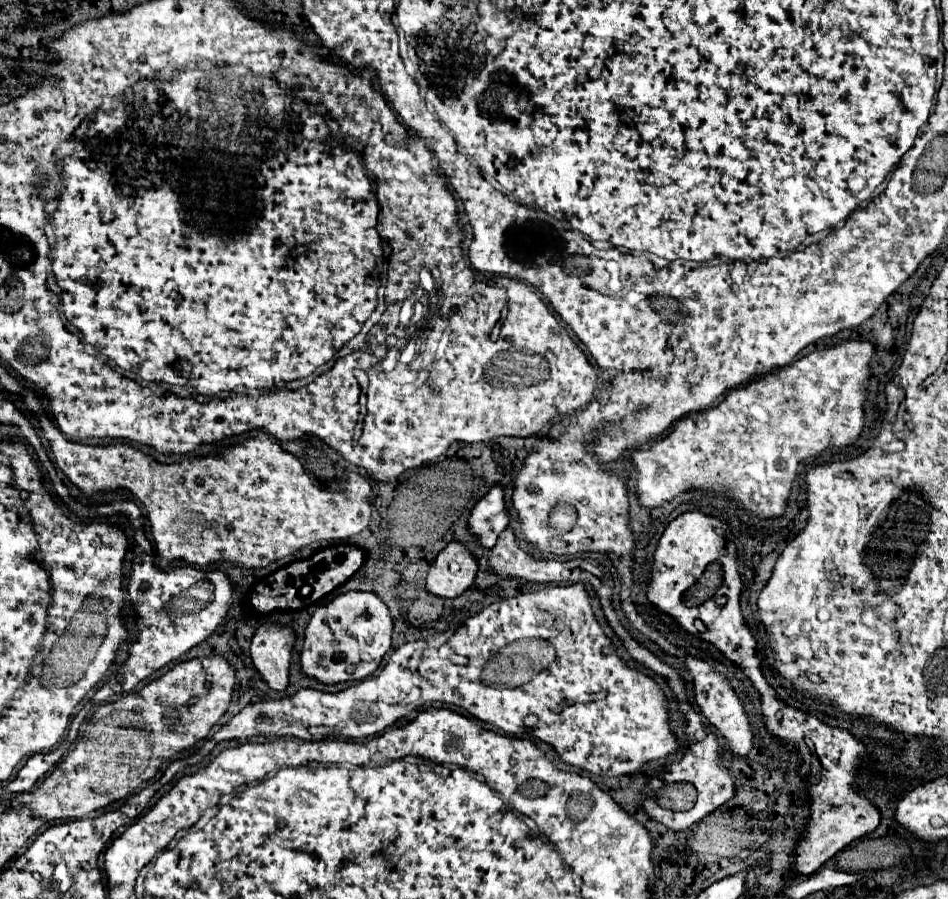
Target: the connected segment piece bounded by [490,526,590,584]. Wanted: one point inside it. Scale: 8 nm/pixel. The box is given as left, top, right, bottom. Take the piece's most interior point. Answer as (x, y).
(508, 559)

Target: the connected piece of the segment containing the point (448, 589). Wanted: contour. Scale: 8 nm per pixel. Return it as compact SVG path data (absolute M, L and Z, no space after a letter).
M450 542L434 560L426 588L442 598L460 596L476 578L478 560L462 542Z

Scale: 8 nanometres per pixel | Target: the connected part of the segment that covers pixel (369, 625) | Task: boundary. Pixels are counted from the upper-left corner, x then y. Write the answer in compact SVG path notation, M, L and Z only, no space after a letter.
M346 592L320 604L312 614L306 634L300 664L304 674L324 682L352 682L368 678L382 662L392 646L392 616L388 606L374 592Z

